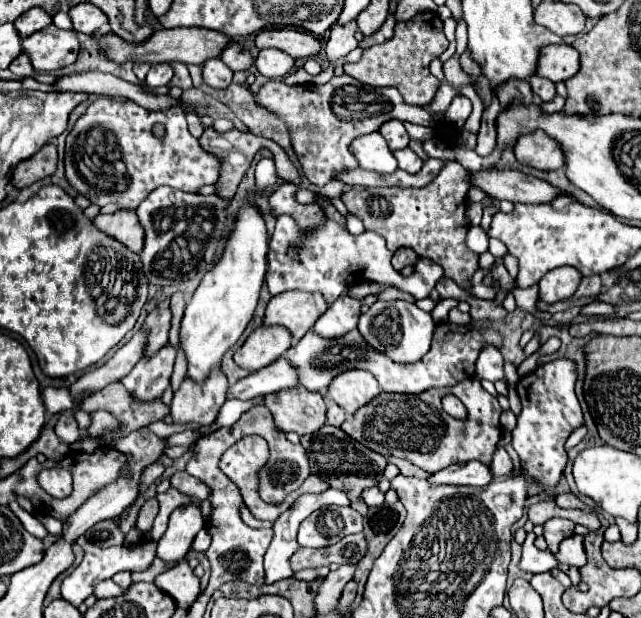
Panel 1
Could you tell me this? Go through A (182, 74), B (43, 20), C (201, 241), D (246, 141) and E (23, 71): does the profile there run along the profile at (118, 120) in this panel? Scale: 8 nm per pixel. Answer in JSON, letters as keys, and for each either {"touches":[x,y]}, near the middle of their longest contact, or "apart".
{"A":"apart","B":"apart","C":{"touches":[164,185]},"D":{"touches":[215,156]},"E":"apart"}

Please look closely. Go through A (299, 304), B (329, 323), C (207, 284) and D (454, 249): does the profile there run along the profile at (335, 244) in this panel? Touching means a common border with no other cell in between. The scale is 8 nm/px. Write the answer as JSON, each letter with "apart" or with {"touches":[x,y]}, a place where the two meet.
{"A":{"touches":[304,291]},"B":{"touches":[336,298]},"C":{"touches":[267,262]},"D":{"touches":[382,237]}}

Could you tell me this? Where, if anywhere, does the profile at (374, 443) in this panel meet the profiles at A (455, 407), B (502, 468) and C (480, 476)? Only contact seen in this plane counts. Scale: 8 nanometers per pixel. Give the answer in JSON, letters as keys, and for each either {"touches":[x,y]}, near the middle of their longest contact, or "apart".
{"A":{"touches":[458,399]},"B":{"touches":[493,455]},"C":{"touches":[460,462]}}

